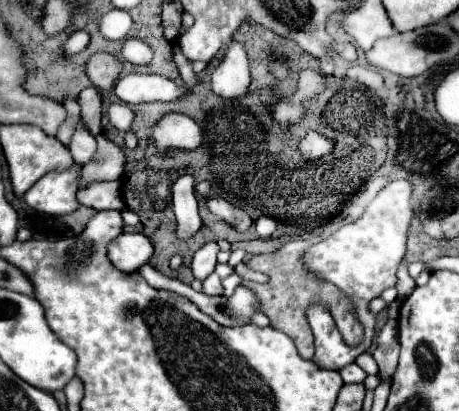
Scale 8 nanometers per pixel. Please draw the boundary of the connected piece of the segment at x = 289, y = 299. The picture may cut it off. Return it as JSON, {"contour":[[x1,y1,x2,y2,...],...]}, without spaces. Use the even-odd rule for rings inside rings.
{"contour":[[290,241,276,253,254,255,252,259,246,261,246,265,254,271,262,271,262,273,270,275,270,281,266,285,252,285,250,281,242,281,242,285,246,285,260,299,260,309,264,315,268,315,270,327,286,333,294,341,302,359,312,359,312,355,314,355,314,337,312,337,312,331,308,329,308,321,304,317,304,309,308,305,321,304,330,309,346,345,358,345,364,337,364,327,358,321,356,309,350,299,334,285,324,285,324,283,312,281,310,277,304,275,304,267,300,265,300,253,308,245,310,245,308,241]]}

